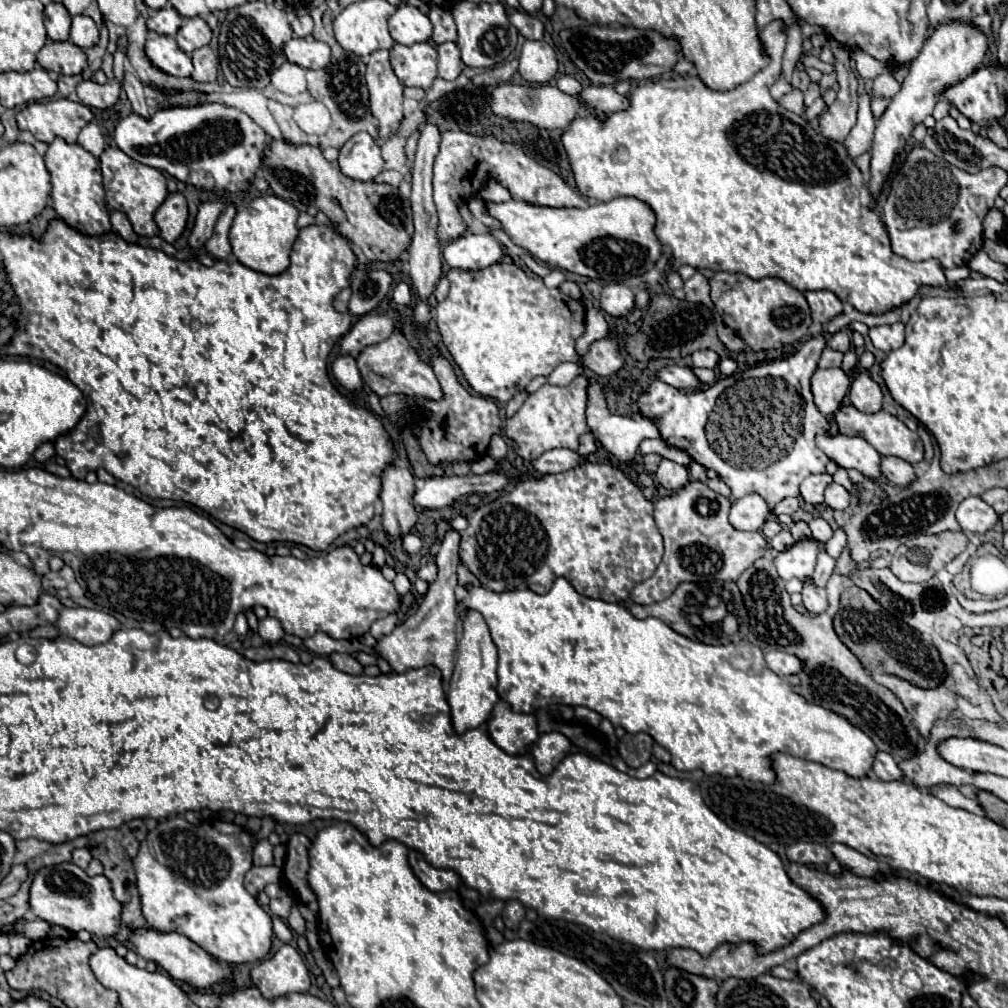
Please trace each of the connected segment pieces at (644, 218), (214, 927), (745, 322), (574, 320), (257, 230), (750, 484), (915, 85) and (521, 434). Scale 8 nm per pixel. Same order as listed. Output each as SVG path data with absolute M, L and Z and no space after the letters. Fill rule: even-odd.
M615 198L611 202L597 202L585 210L581 208L551 208L551 206L535 206L523 200L509 202L485 202L485 212L501 222L501 228L509 234L509 238L525 248L533 258L545 262L551 268L561 268L579 276L587 276L591 280L601 282L623 282L631 276L645 274L651 270L661 256L661 244L653 234L655 214L651 208L637 198Z
M179 814L159 822L141 842L139 854L133 858L141 912L147 924L191 938L191 942L219 962L245 964L265 958L273 938L271 916L243 886L243 876L253 866L253 846L275 830L275 820L267 816L261 826L265 828L249 834L235 822L207 820L189 824ZM195 890L223 890L223 904L213 904Z
M715 272L709 280L711 298L723 322L741 336L741 340L751 350L769 350L781 348L785 344L795 344L805 340L811 326L811 312L803 292L795 290L791 284L781 278L761 278L753 280L745 274Z
M499 262L499 264L493 264L485 270L477 270L477 272L469 272L469 270L449 270L447 272L447 278L451 282L451 290L449 290L449 296L437 304L435 308L435 322L439 326L439 332L441 332L441 340L445 344L445 348L449 350L449 354L453 356L455 364L459 366L463 378L467 380L467 384L481 396L485 398L493 398L497 402L509 402L519 390L525 390L525 386L535 378L535 376L549 376L559 364L563 362L575 362L577 360L577 352L575 352L575 340L583 334L583 316L585 316L585 310L583 310L583 304L579 300L573 300L571 296L567 294L561 294L557 288L547 288L543 284L541 278L531 278L527 276L519 266L515 264L505 264L505 262Z
M279 196L255 198L245 210L239 210L233 218L229 242L233 246L235 258L247 268L263 274L281 274L283 270L287 270L289 252L299 234L297 216L297 208Z
M813 336L789 358L765 362L749 370L735 372L723 380L717 380L713 386L705 390L699 388L695 392L679 392L669 384L651 382L651 386L635 400L635 406L645 418L657 422L661 440L667 446L679 448L701 466L717 470L721 480L731 488L731 502L747 494L759 494L769 504L769 510L773 514L777 502L787 496L799 496L799 484L809 474L825 472L825 464L829 462L823 450L819 450L815 444L815 436L827 432L829 422L817 410L809 388L809 380L817 368L823 348L825 336Z
M957 22L941 24L927 38L919 56L909 64L909 74L905 76L901 90L893 96L891 104L887 106L887 110L883 112L883 116L877 122L873 150L871 150L871 182L869 182L869 192L871 192L873 204L879 198L887 176L891 174L895 158L905 150L905 144L911 138L913 128L917 124L921 124L933 112L935 104L939 102L939 98L941 98L943 90L947 90L947 86L955 86L955 82L961 82L963 78L971 76L979 68L979 64L987 52L987 44L989 44L987 36L981 34L975 26L957 24Z
M577 376L573 380L573 388L543 384L537 392L529 394L525 404L507 420L507 436L517 442L519 454L525 460L533 460L547 450L553 448L569 448L577 450L579 436L589 432L585 420L585 404L587 404L587 380L585 376Z

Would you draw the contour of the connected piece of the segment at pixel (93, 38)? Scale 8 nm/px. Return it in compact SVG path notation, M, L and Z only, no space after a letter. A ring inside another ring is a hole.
M79 14L73 16L73 24L71 24L71 38L73 44L81 46L81 48L91 48L93 44L99 42L99 28L93 22L93 18Z

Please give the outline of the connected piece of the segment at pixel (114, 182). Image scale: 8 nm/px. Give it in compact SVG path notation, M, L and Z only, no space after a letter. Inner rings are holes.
M109 146L101 154L101 172L103 172L103 186L107 194L107 204L113 210L121 210L129 216L133 230L139 236L155 236L157 234L157 224L153 220L155 210L161 206L161 202L167 198L167 178L163 176L161 170L145 166L141 162L135 162L129 158L125 152L121 152L115 146Z

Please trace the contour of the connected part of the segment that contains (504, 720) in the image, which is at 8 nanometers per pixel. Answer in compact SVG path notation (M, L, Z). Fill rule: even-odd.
M499 700L491 712L489 734L507 754L523 754L539 738L537 718L535 714L513 712L507 702Z

